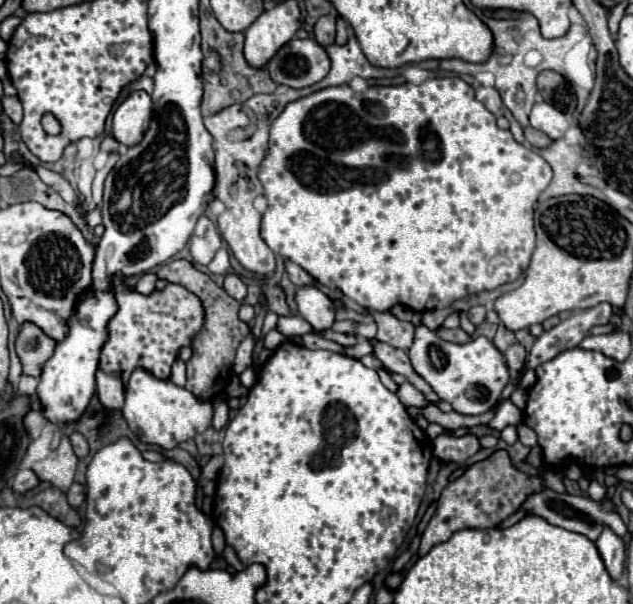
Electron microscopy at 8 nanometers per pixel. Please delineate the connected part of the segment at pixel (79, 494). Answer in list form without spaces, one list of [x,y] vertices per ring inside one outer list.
[[[73,483],[71,489],[67,491],[67,499],[69,499],[71,507],[79,507],[85,499],[85,487],[81,483]]]

